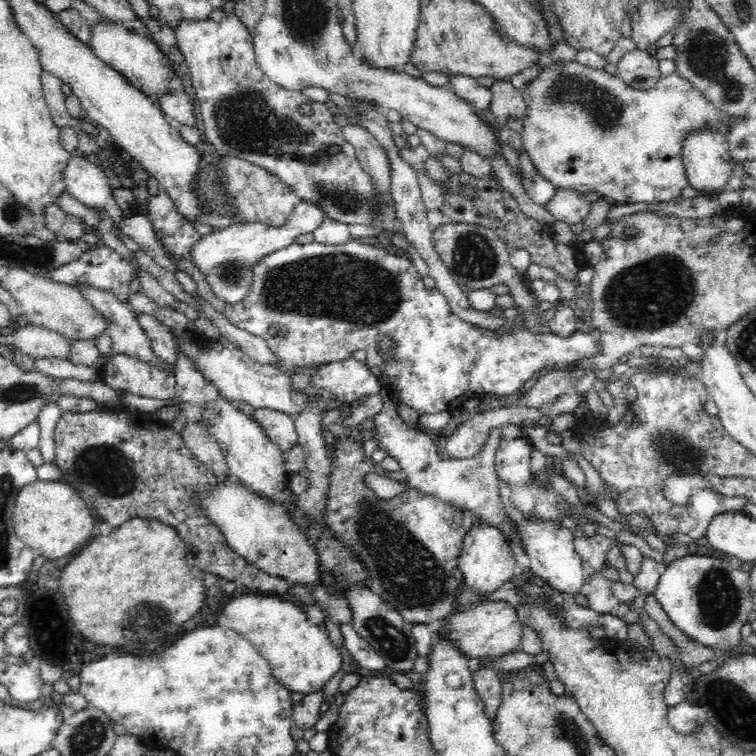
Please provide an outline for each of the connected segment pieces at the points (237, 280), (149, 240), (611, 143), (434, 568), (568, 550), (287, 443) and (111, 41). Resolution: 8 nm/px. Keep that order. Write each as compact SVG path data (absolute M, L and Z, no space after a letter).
M301 201L282 226L248 222L230 224L222 230L203 231L203 238L195 245L192 257L195 258L196 268L204 274L212 294L232 304L248 296L248 290L252 286L253 265L258 260L296 243L294 239L298 235L316 232L327 218L327 212L318 204Z
M131 214L124 218L120 221L119 231L135 240L140 245L140 250L148 254L161 268L176 272L177 267L164 256L164 250L154 236L152 224L144 214Z
M576 61L564 62L564 66L544 68L540 76L524 92L528 114L524 118L522 148L532 159L537 174L556 188L566 186L580 195L598 192L612 198L613 204L636 202L662 203L681 196L688 186L681 155L681 142L692 129L710 125L725 132L729 116L713 108L708 99L693 90L692 84L674 71L656 83L654 88L636 90L628 86L618 75L606 74L603 68L594 69Z
M362 437L337 438L335 445L327 444L327 456L333 450L330 464L330 476L327 488L325 524L336 533L350 551L353 558L360 562L367 572L365 582L384 602L400 611L404 622L411 625L434 625L446 619L450 614L462 610L458 604L458 582L452 576L452 568L458 564L458 556L463 549L464 536L467 532L462 525L462 510L458 505L448 504L422 489L406 487L390 498L376 495L366 483L368 474L378 474L390 478L393 482L406 486L407 474L403 471L388 472L368 457L363 449Z
M554 519L526 520L524 524L518 522L520 540L524 538L526 554L530 556L532 562L532 572L536 578L542 578L550 588L555 588L558 594L572 596L578 594L587 581L584 578L584 568L582 568L581 556L574 548L573 540L575 532L567 523L558 523Z
M259 408L252 414L255 420L263 425L268 438L280 447L282 453L286 453L298 443L298 435L295 429L295 417L288 413L278 412L269 408Z
M102 17L102 20L97 25L89 26L92 33L89 37L89 45L96 56L127 77L132 85L148 97L151 97L152 93L164 92L169 68L167 68L167 60L161 56L160 47L156 43L149 42L145 36L138 36L123 24L107 20L106 17Z

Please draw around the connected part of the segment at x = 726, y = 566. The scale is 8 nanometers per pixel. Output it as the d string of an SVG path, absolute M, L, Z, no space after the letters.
M696 554L674 560L661 572L654 594L668 618L692 640L726 651L737 650L744 643L740 630L755 611L749 574L732 568L728 559Z

